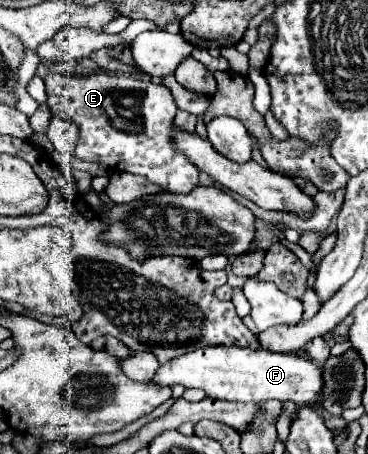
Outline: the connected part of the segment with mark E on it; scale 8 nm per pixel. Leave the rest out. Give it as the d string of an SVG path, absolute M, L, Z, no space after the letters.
M91 73L91 75L47 75L47 107L53 117L61 117L71 121L77 131L77 157L83 161L95 161L107 165L111 171L127 171L135 175L147 177L151 183L161 185L169 193L187 195L199 185L199 169L179 153L171 143L173 117L177 107L173 103L173 95L165 85L155 85L151 81L139 81L135 77L125 75L107 75L107 73Z

